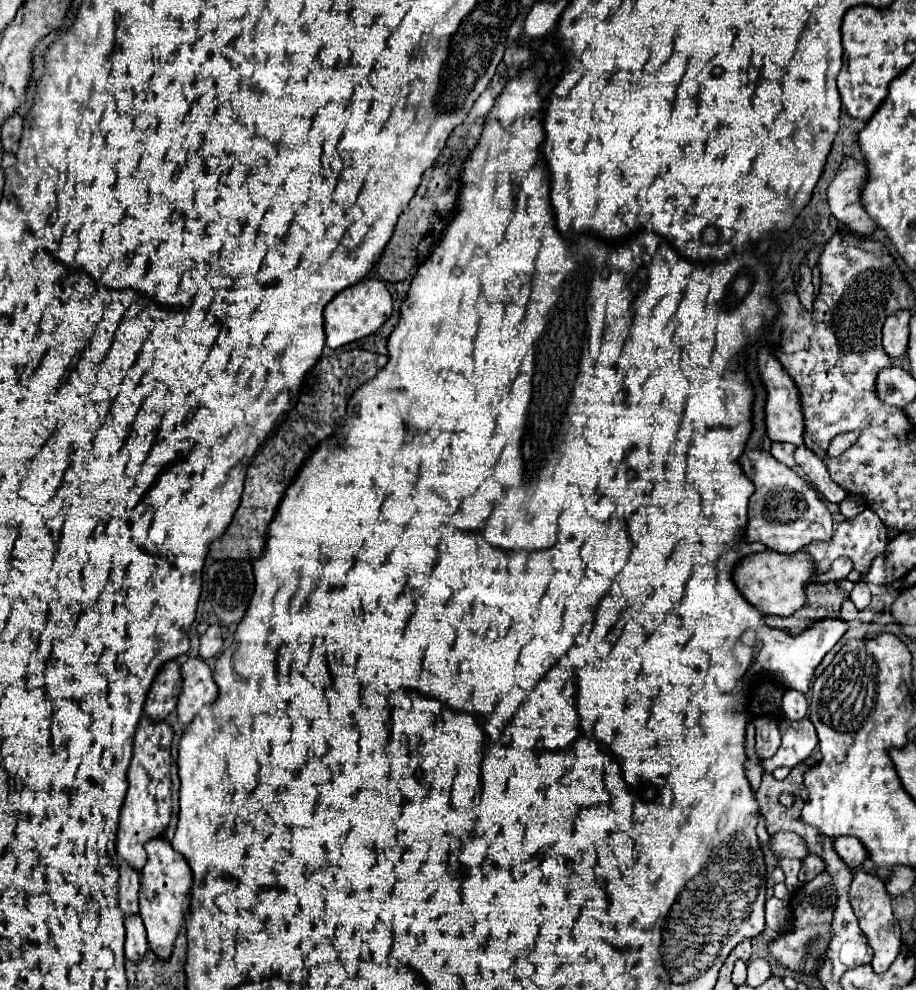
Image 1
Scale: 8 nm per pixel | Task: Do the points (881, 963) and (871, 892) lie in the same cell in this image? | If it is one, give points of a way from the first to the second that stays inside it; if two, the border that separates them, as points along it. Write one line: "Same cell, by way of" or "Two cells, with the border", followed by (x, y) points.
Same cell, by way of (884, 920)

